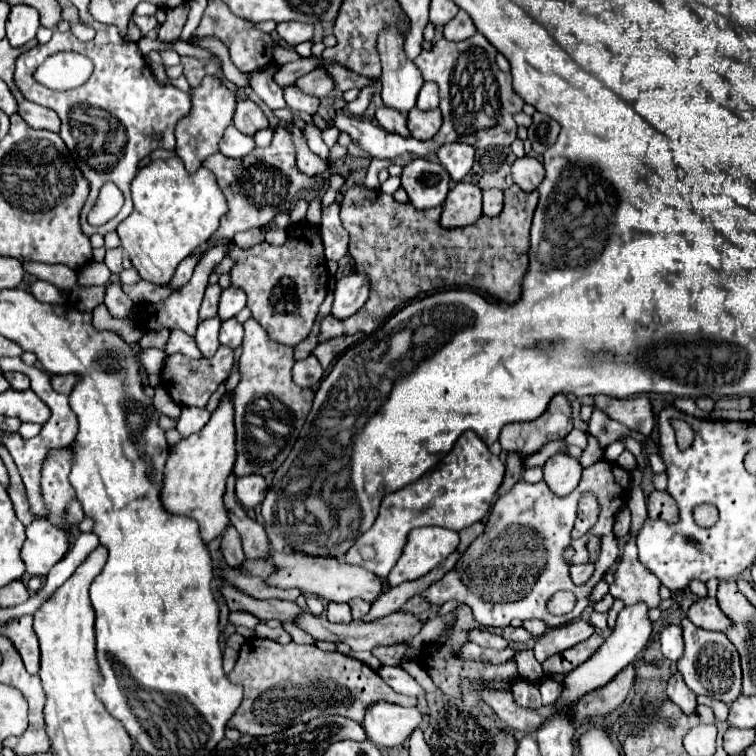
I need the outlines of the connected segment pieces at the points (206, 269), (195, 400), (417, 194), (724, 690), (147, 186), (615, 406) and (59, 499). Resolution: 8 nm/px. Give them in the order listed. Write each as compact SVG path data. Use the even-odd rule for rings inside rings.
M234 242L220 244L216 248L206 250L200 256L190 282L186 286L182 286L180 290L172 292L162 302L154 304L154 312L156 312L156 320L158 320L158 326L154 326L154 328L178 328L190 336L196 332L196 326L200 322L198 310L200 310L202 298L204 298L204 290L208 286L208 278L210 278L214 266L218 266L222 262L222 258L226 258L230 254L232 246L234 246Z
M220 346L218 352L210 358L190 360L184 354L172 354L166 358L164 368L160 372L162 384L166 384L166 392L172 396L172 400L180 406L206 406L210 396L216 392L218 384L224 382L234 366L234 350L228 346Z
M412 160L402 170L402 188L408 192L410 204L418 210L442 206L446 194L450 190L448 172L434 162L428 160Z
M682 620L682 630L684 630L686 650L682 658L676 662L676 666L686 686L694 694L704 694L722 700L726 704L732 704L742 694L742 670L740 670L740 658L734 644L726 638L726 634L700 630L690 620Z
M178 156L168 160L152 160L132 180L132 214L116 228L122 248L128 252L142 280L165 286L176 266L194 248L204 244L220 226L228 204L208 168L190 174Z
M598 394L594 398L594 406L600 408L612 420L640 432L642 436L650 436L650 432L654 428L652 406L650 406L650 402L644 394L634 396L634 398L626 398L626 400L618 400L618 398L612 398L612 396Z
M72 448L52 450L42 462L42 500L46 504L48 516L46 520L56 528L68 532L70 524L66 522L66 506L76 498L72 484L68 482L68 474L72 468Z

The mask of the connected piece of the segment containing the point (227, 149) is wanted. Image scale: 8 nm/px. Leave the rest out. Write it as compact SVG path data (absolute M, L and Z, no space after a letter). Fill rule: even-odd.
M228 126L224 132L224 138L220 140L220 152L230 158L242 158L250 154L254 148L254 140L242 132L236 130L236 126Z

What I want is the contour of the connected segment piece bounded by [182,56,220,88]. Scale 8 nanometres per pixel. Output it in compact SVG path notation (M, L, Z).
M182 58L182 66L184 66L184 78L188 80L188 84L192 88L198 88L202 78L206 74L220 74L220 68L216 66L216 62L200 62L196 58Z

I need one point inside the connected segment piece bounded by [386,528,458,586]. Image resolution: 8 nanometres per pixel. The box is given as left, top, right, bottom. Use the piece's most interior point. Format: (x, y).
(425, 548)

